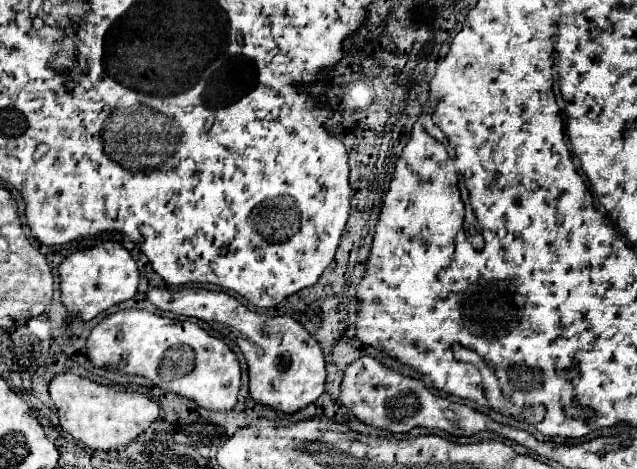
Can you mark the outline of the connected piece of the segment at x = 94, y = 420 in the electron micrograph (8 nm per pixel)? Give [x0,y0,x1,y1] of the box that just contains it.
[50,373,158,451]

